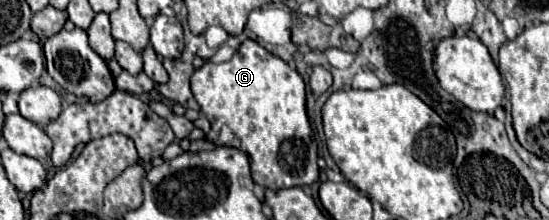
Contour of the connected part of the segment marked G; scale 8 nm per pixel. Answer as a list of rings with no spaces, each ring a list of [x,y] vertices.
[[[243,41],[231,61],[201,65],[191,77],[191,91],[211,123],[207,139],[219,143],[219,129],[227,125],[239,139],[239,149],[249,155],[255,183],[277,191],[311,185],[319,179],[317,145],[311,139],[305,111],[303,77],[257,41]]]

